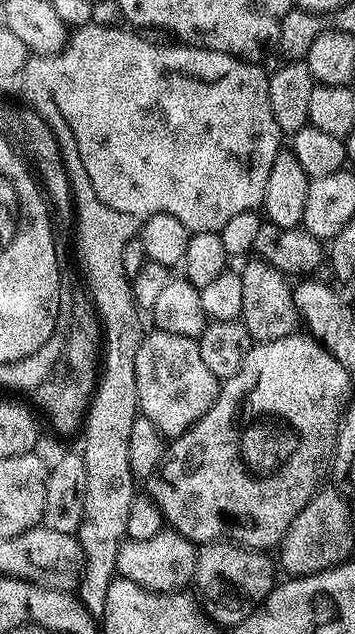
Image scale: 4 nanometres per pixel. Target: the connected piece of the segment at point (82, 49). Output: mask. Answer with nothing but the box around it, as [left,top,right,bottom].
[21,22,285,617]

